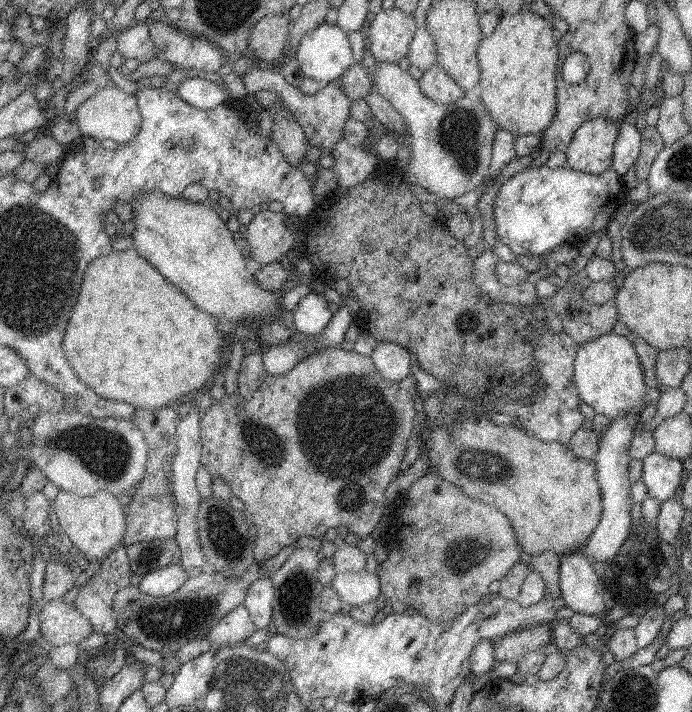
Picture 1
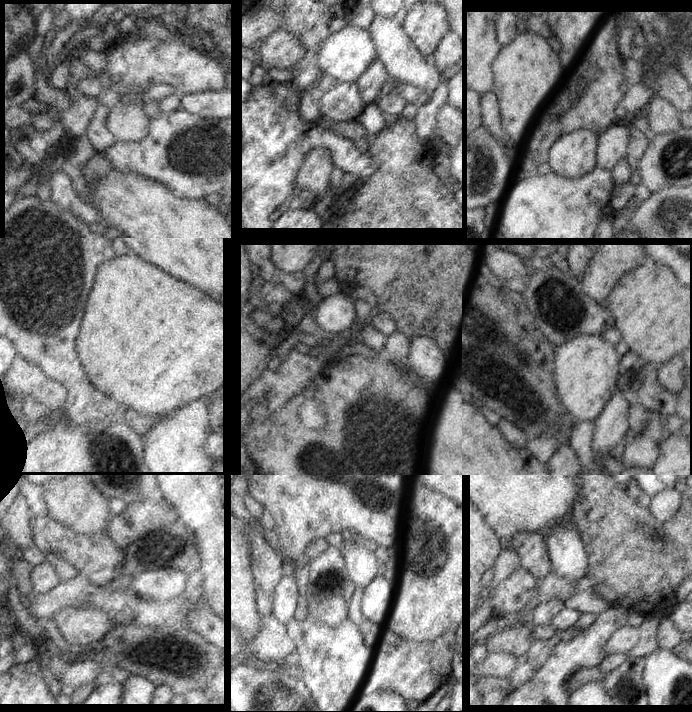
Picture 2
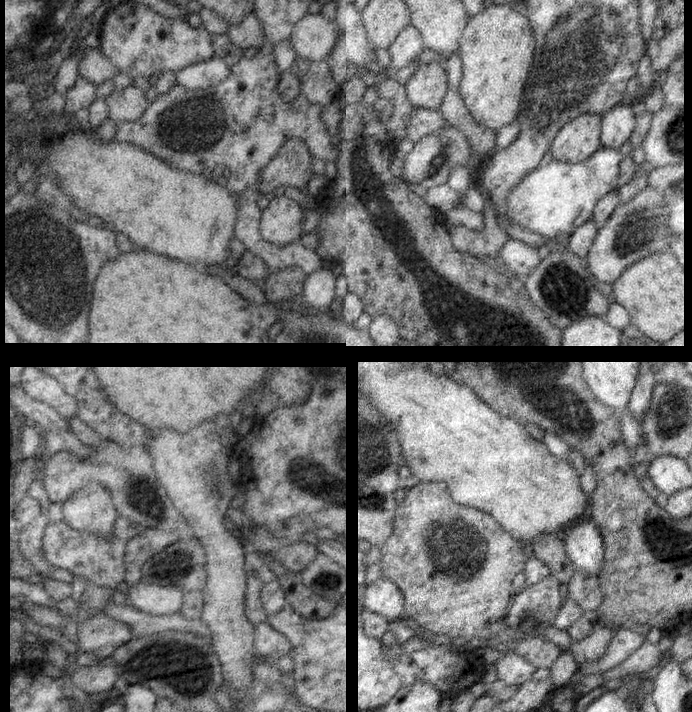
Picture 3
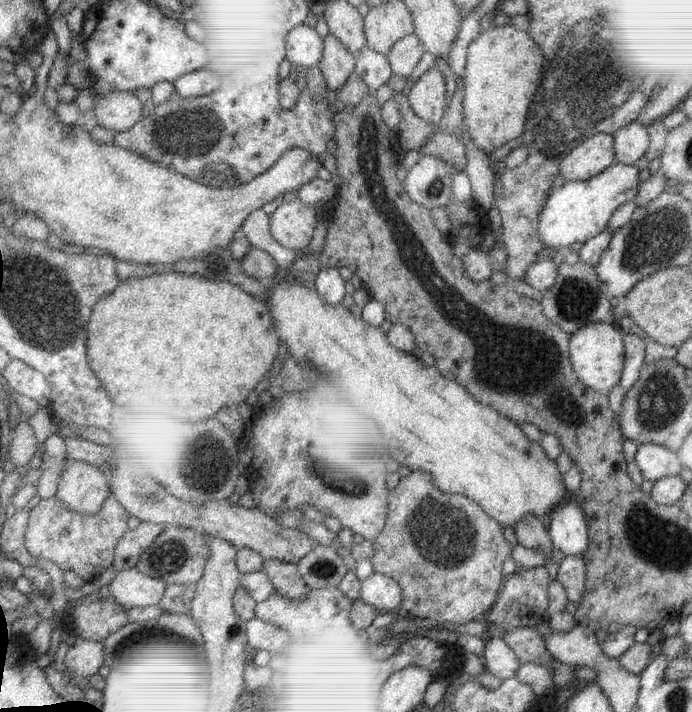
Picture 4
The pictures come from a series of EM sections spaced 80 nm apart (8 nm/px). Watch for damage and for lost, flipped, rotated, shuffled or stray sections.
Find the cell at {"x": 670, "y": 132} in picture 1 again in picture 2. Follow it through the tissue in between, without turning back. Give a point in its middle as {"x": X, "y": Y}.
{"x": 662, "y": 118}

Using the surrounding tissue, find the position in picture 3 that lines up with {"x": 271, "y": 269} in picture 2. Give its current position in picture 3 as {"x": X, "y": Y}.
{"x": 257, "y": 242}

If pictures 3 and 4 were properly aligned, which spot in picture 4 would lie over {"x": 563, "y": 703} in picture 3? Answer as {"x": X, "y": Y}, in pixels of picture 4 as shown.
{"x": 551, "y": 699}

